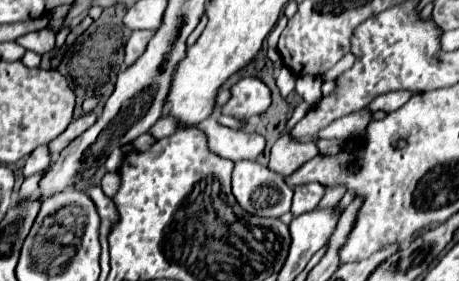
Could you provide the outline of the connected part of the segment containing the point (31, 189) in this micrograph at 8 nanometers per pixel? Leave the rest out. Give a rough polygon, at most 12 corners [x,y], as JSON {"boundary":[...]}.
{"boundary":[[43,172],[29,176],[19,194],[17,202],[25,202],[25,198],[37,196],[39,178]]}

